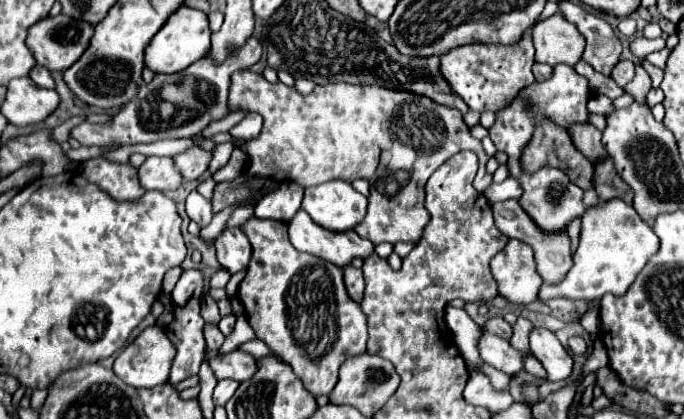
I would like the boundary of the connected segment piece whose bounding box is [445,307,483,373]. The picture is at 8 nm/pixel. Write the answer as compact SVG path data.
M447 307L445 309L445 325L453 333L455 345L459 347L461 357L465 359L471 373L481 371L481 355L477 353L477 337L481 337L481 327L467 315L465 309Z

